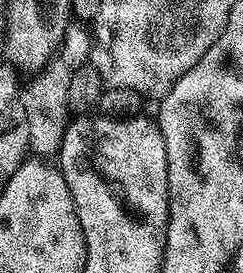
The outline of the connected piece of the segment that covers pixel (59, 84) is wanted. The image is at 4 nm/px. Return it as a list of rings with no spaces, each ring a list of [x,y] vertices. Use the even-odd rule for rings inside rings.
[[[71,23],[66,28],[62,42],[53,57],[43,69],[33,74],[34,82],[31,85],[29,82],[24,89],[30,147],[42,159],[50,159],[57,154],[58,148],[62,146],[64,131],[72,120],[68,107],[68,87],[72,84],[72,75],[76,75],[76,71],[80,71],[80,67],[87,65],[90,60],[92,33],[84,26],[86,25],[82,23]]]

